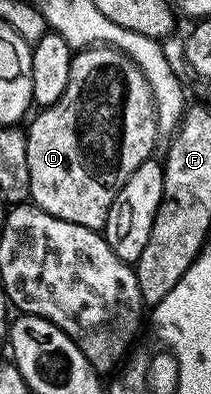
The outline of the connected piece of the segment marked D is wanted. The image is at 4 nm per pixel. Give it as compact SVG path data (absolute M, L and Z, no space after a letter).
M91 45L73 52L68 69L68 85L51 107L41 108L30 127L25 128L28 153L29 198L35 207L64 221L84 225L101 232L108 221L112 201L136 173L138 166L155 154L154 142L160 139L154 98L144 73L131 59L115 47Z

